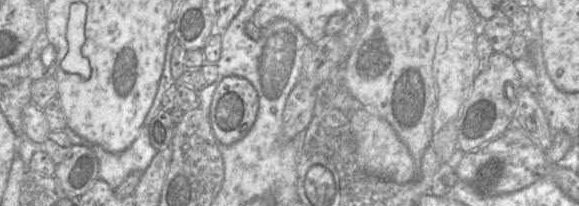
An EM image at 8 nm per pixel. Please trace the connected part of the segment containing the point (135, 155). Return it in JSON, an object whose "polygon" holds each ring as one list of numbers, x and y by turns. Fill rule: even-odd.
{"polygon":[[143,125,132,145,125,151,111,153,98,144,92,148,99,160,99,178,104,180,112,190,115,190,133,171,144,172,150,165,157,150,149,137,149,127]]}

